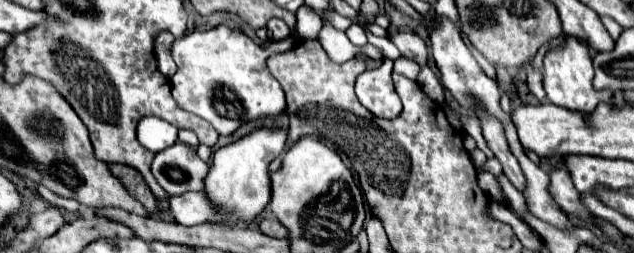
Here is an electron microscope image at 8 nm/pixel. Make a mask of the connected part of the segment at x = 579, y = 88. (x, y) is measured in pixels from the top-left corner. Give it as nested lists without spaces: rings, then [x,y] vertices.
[[[567,37],[565,47],[559,47],[559,49],[553,49],[553,51],[547,53],[543,73],[545,73],[545,77],[543,77],[545,93],[547,93],[549,101],[555,103],[555,105],[561,105],[561,107],[565,107],[569,111],[577,111],[577,113],[585,113],[585,115],[591,115],[593,109],[599,103],[617,105],[615,103],[615,95],[613,95],[611,89],[595,89],[593,87],[595,73],[593,73],[589,51],[575,37]]]

